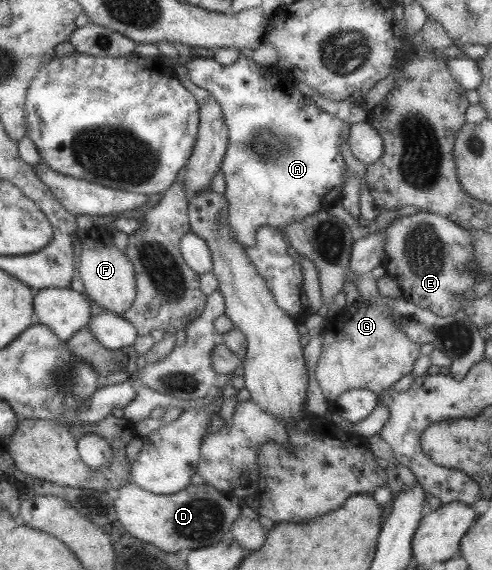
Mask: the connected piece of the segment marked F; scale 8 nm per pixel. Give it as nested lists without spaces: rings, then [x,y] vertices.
[[[96,219],[93,226],[86,230],[77,229],[76,237],[80,241],[78,276],[82,281],[85,295],[91,303],[103,307],[105,311],[117,315],[131,307],[135,299],[135,274],[131,262],[121,250],[113,246],[112,231],[105,221]]]

